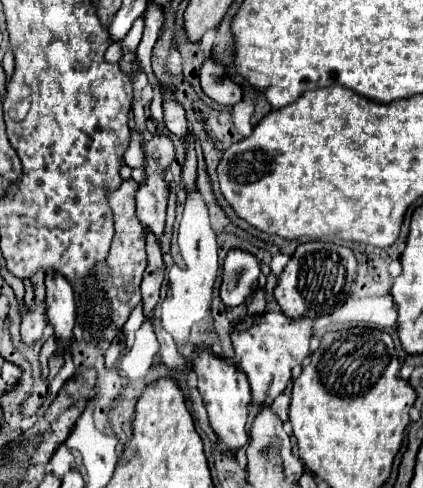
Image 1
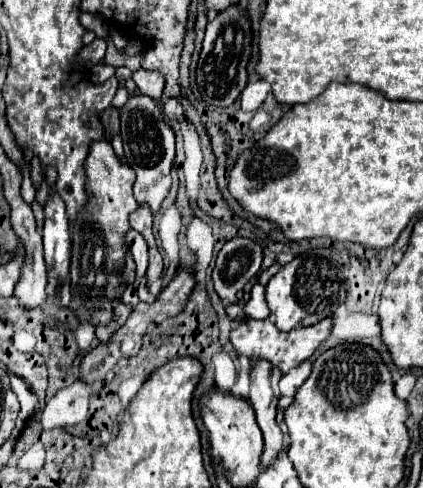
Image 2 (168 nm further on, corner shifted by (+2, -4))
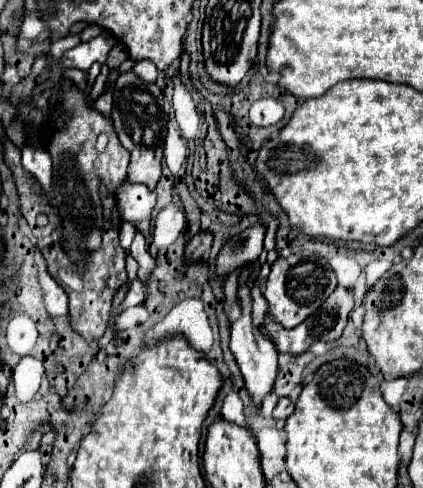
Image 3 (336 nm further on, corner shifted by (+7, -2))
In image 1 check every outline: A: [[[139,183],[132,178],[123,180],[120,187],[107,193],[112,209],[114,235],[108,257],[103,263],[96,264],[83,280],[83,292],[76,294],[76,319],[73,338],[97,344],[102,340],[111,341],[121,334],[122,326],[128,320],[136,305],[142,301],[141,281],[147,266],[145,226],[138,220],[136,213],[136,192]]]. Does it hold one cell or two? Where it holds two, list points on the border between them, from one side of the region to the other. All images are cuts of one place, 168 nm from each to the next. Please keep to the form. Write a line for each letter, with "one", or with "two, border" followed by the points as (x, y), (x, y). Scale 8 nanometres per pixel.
A: one

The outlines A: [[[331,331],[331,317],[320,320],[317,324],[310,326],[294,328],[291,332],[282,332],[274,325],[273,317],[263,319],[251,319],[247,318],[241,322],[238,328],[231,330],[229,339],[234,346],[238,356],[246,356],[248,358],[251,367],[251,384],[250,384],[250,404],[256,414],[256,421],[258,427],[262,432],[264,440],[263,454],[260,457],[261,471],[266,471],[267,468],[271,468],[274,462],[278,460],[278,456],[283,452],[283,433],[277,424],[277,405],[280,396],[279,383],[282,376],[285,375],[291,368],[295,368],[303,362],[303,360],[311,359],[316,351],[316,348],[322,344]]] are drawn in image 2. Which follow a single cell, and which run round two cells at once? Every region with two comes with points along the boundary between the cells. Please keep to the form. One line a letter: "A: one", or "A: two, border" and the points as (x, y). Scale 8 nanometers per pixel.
A: two, border (251, 365), (256, 361), (266, 360), (276, 367), (282, 375)

